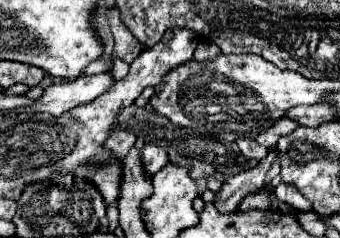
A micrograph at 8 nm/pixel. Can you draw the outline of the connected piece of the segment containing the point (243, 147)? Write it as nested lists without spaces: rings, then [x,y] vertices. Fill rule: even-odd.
[[[238,139],[236,141],[236,145],[240,147],[240,151],[244,153],[244,157],[246,159],[264,159],[266,157],[266,153],[268,153],[268,149],[266,147],[262,147],[262,145],[258,145],[256,141],[252,141],[252,139]]]

